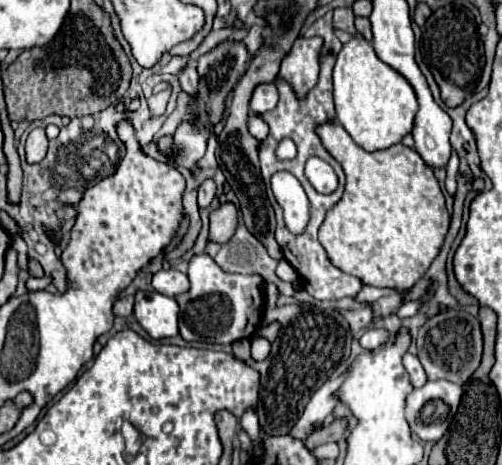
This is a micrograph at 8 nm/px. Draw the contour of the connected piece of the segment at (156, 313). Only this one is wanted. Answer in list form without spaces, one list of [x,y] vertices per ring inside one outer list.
[[[136,292],[134,316],[154,340],[178,336],[178,312],[174,298],[158,292]]]

